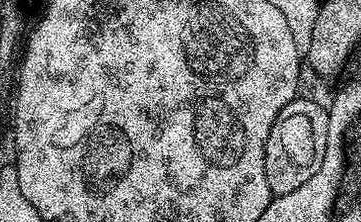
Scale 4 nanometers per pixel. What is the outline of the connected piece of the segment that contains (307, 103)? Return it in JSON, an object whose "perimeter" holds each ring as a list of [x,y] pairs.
{"perimeter":[[[296,98],[280,110],[272,130],[268,134],[268,142],[264,150],[264,174],[268,178],[268,190],[271,197],[292,194],[296,186],[304,186],[316,170],[320,170],[324,150],[326,149],[326,135],[328,122],[327,109],[322,108],[314,100]]]}

